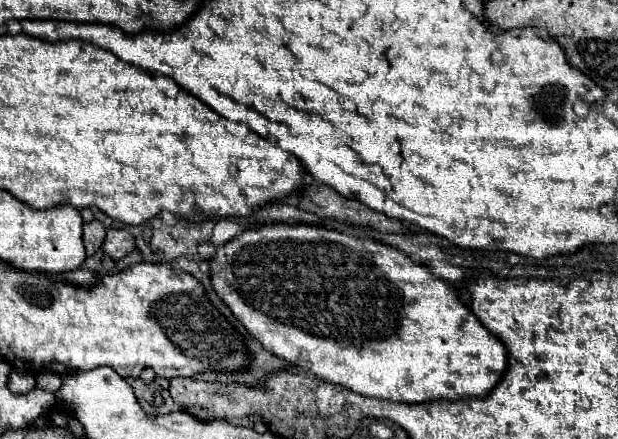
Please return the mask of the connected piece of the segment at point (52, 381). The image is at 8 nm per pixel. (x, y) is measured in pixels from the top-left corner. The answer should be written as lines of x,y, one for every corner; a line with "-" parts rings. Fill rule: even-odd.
41,374
35,378
37,386
41,390
49,390
49,392
57,392
57,388
61,388
61,378
57,374

